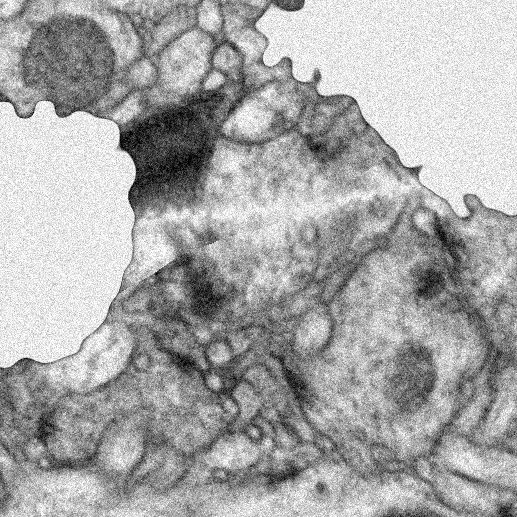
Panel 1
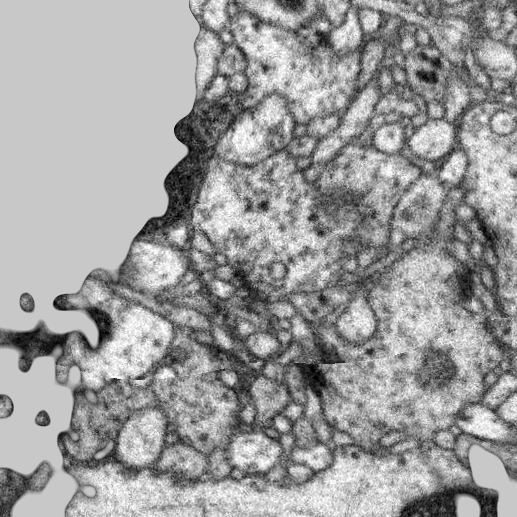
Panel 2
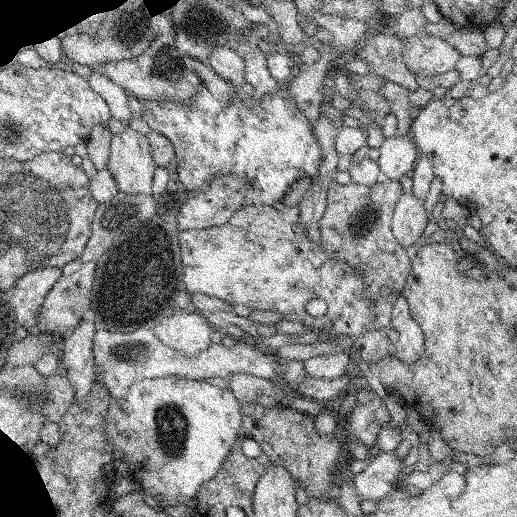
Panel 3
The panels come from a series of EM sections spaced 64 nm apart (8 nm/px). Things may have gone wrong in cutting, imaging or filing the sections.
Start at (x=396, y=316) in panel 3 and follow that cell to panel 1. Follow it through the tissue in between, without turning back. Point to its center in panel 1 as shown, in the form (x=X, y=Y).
(x=313, y=330)

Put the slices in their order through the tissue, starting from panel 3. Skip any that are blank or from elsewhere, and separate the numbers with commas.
3, 2, 1

